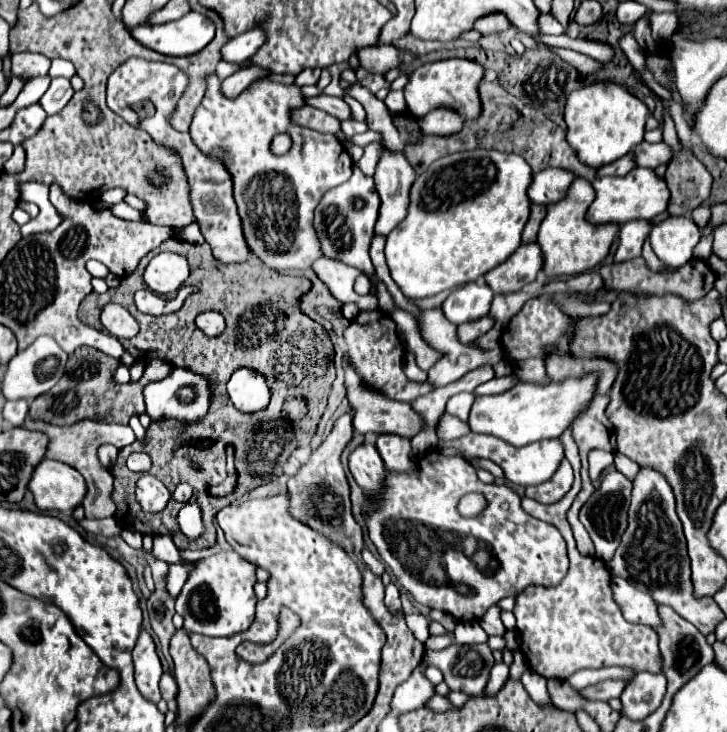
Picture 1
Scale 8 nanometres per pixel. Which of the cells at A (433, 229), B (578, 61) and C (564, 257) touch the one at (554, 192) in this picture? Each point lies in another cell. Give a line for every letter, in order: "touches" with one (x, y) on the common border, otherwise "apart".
A: touches (528, 187)
B: apart
C: touches (564, 195)

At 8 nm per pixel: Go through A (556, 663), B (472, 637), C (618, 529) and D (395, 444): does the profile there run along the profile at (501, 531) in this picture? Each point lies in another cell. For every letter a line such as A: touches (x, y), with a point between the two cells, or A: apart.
A: touches (564, 542)
B: touches (467, 620)
C: apart
D: touches (403, 470)

